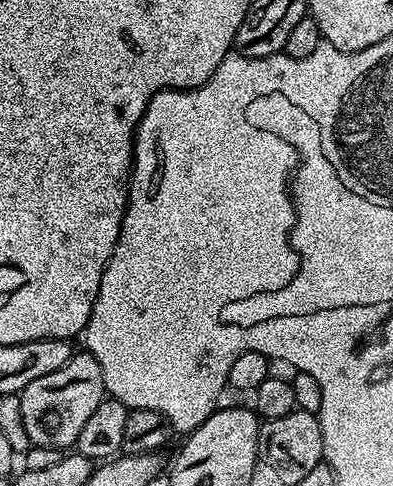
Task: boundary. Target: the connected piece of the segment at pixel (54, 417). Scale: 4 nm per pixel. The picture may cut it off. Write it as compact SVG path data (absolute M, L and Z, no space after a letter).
M72 352L65 367L41 379L33 379L33 383L29 383L29 387L25 387L18 396L24 429L30 444L66 450L66 445L74 446L78 442L81 429L85 427L85 423L89 423L89 417L105 399L101 367L91 353Z

